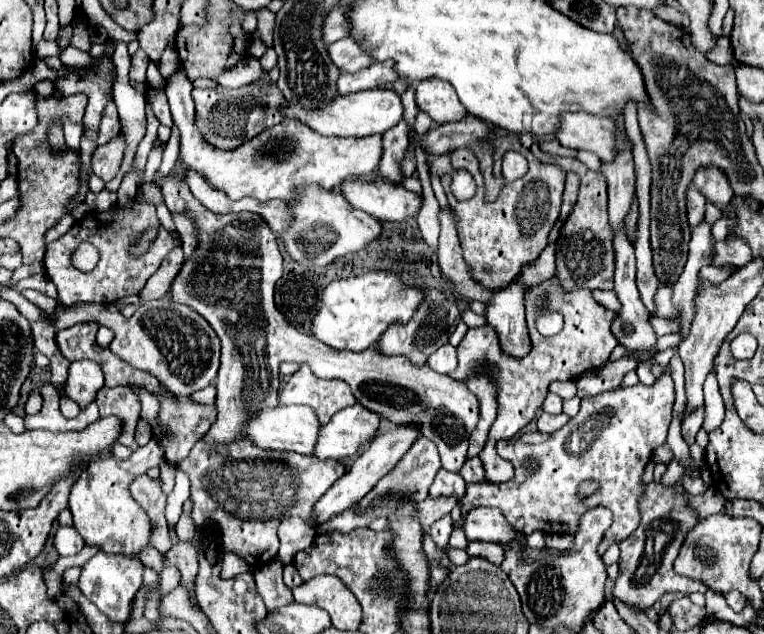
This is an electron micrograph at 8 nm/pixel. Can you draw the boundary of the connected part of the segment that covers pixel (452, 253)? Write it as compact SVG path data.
M439 210L439 222L441 222L441 236L439 236L439 266L445 278L449 278L453 282L453 288L457 294L461 294L463 298L473 298L473 300L481 300L487 302L495 290L485 290L479 288L477 282L473 282L465 260L463 260L463 252L459 246L459 238L457 238L457 230L455 230L455 220L453 220L453 210Z

